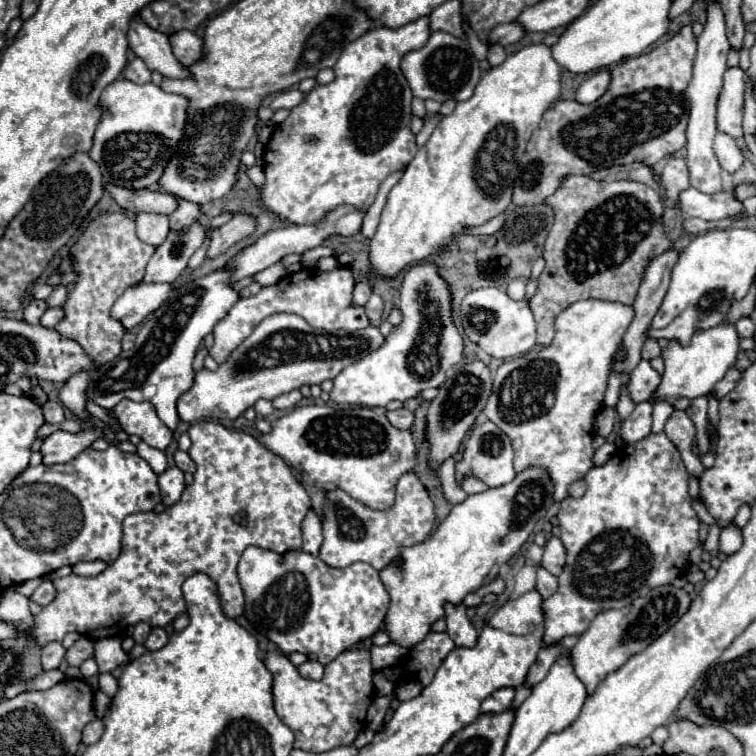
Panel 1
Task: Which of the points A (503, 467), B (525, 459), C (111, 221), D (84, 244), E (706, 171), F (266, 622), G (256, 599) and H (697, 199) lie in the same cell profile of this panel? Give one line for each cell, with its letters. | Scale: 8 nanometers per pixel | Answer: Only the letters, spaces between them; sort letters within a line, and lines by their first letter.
A
B
C D
E
F G
H

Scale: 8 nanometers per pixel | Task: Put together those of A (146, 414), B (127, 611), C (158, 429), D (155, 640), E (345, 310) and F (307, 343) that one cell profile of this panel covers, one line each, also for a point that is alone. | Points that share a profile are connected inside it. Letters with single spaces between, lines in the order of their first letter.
A C
B
D
E
F

